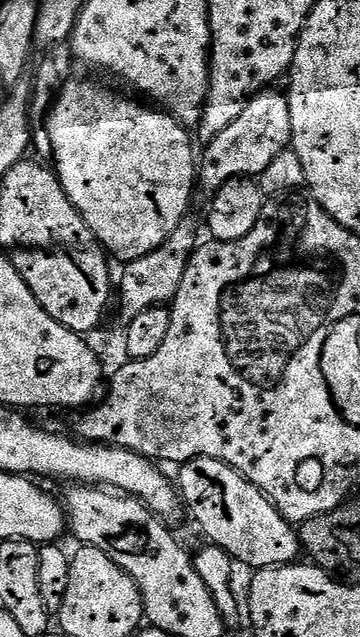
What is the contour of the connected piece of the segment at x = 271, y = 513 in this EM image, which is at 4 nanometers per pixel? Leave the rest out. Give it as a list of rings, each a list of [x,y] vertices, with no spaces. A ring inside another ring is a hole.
[[[210,458],[187,460],[178,472],[178,491],[186,512],[204,531],[204,540],[228,552],[233,561],[241,560],[259,570],[293,563],[301,555],[297,529],[241,472]]]

